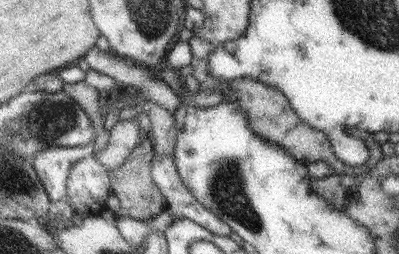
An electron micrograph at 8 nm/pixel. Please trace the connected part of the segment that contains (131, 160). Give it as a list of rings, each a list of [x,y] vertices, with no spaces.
[[[143,134],[137,146],[131,150],[128,157],[115,169],[108,170],[108,179],[112,194],[119,200],[119,208],[116,216],[127,216],[135,220],[147,220],[165,210],[165,202],[159,194],[159,188],[151,180],[149,168],[154,152],[153,144],[147,134]]]

